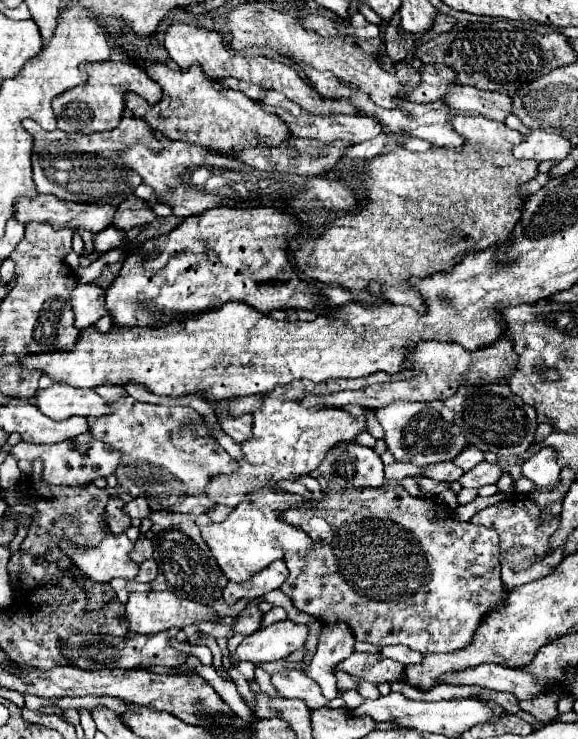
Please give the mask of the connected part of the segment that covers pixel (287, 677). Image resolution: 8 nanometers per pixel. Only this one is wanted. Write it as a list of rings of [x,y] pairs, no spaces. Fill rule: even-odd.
[[[280,670],[272,676],[272,684],[280,692],[280,696],[300,698],[312,710],[316,706],[326,706],[328,704],[320,686],[300,670]]]

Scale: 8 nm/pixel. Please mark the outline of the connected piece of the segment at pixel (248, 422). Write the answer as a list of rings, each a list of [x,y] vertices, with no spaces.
[[[220,412],[218,422],[221,428],[236,444],[244,442],[244,438],[252,436],[252,416],[240,416],[240,418],[229,418]]]

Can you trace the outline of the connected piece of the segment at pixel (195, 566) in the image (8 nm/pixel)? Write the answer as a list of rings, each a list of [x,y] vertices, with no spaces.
[[[152,512],[150,514],[154,532],[154,560],[158,564],[158,576],[152,582],[154,590],[168,590],[178,598],[196,600],[200,604],[212,604],[222,598],[222,590],[228,578],[216,564],[208,544],[200,536],[198,516],[194,514],[174,514],[174,512]]]

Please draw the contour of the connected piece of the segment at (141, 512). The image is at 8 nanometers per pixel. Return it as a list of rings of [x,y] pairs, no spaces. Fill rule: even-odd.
[[[136,498],[136,500],[130,500],[126,506],[124,506],[124,512],[130,516],[130,518],[138,518],[138,520],[144,520],[148,514],[150,514],[150,506],[144,498]]]

